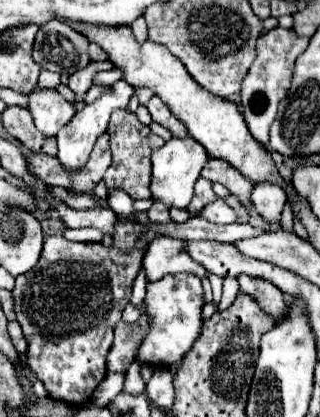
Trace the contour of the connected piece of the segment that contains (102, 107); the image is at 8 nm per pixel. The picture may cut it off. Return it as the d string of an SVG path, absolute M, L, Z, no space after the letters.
M116 81L116 83L112 83L94 103L86 105L82 111L76 111L76 115L72 117L72 121L62 127L62 131L56 135L56 139L58 139L58 159L60 159L60 163L62 163L66 169L72 169L72 171L74 171L74 169L82 167L82 165L88 161L90 151L92 151L96 139L98 139L98 137L106 131L106 127L108 127L110 113L112 113L114 109L126 109L132 93L134 93L134 87L132 87L130 83L126 83L126 81Z

